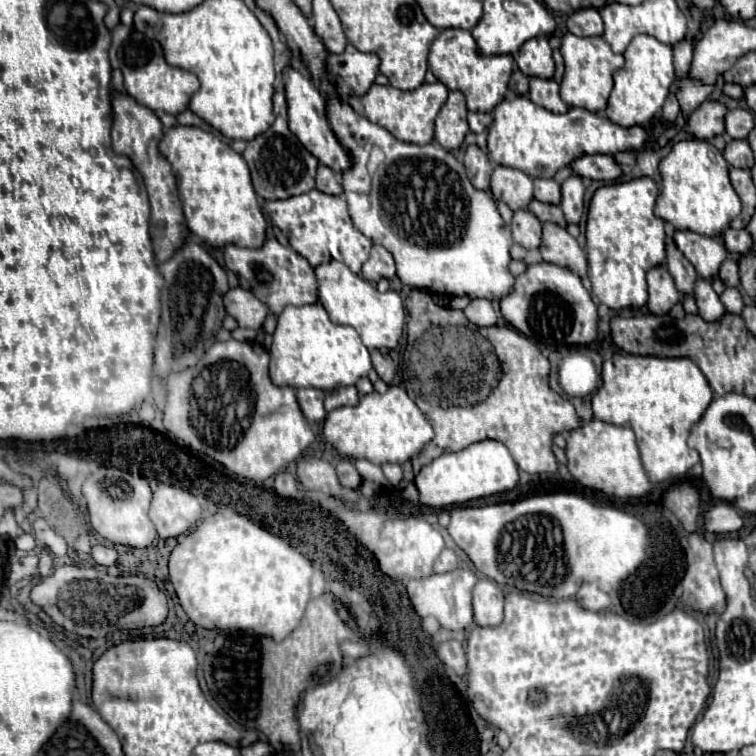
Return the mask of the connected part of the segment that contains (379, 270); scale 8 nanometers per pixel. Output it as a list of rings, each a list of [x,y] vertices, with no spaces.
[[[373,245],[371,255],[367,259],[367,263],[363,265],[363,277],[371,283],[377,283],[381,277],[385,279],[393,279],[395,277],[395,261],[393,255],[381,247],[381,245]]]

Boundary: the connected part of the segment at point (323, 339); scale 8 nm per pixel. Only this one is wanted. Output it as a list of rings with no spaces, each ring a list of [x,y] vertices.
[[[321,303],[303,307],[287,305],[277,319],[277,329],[273,333],[269,353],[271,381],[275,381],[275,385],[291,385],[295,389],[317,387],[331,391],[343,385],[355,385],[357,379],[367,377],[373,369],[371,355],[355,329],[335,325]]]

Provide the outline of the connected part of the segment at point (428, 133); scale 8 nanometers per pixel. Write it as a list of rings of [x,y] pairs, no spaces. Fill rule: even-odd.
[[[423,83],[413,91],[401,91],[391,85],[387,87],[373,85],[367,95],[353,97],[353,103],[359,115],[365,115],[371,123],[385,127],[397,139],[409,141],[415,145],[427,145],[435,139],[435,117],[445,105],[447,95],[449,91],[443,83]]]

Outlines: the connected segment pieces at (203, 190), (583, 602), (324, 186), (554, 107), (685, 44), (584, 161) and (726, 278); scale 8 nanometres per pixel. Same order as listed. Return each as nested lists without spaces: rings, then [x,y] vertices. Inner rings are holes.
[[[173,125],[159,141],[161,155],[171,163],[177,177],[179,197],[187,227],[211,247],[227,243],[239,247],[263,245],[267,219],[259,209],[247,163],[227,143],[199,127]]]
[[[583,583],[577,593],[577,601],[587,611],[605,611],[611,605],[609,595],[603,593],[595,583]]]
[[[319,165],[319,169],[317,169],[317,189],[323,193],[329,193],[329,195],[341,195],[343,193],[343,185],[341,185],[339,175],[335,175],[325,165]]]
[[[537,77],[531,79],[529,83],[529,99],[539,105],[539,107],[545,107],[547,111],[551,113],[567,113],[569,107],[563,103],[561,95],[559,95],[559,85],[551,79],[551,81],[539,81]]]
[[[681,41],[675,45],[675,73],[677,79],[683,81],[691,73],[691,59],[693,59],[693,49],[689,41]]]
[[[587,155],[571,163],[575,175],[595,181],[617,181],[623,175],[621,165],[611,155]]]
[[[725,259],[719,269],[719,279],[725,287],[739,287],[739,265],[733,259]]]

